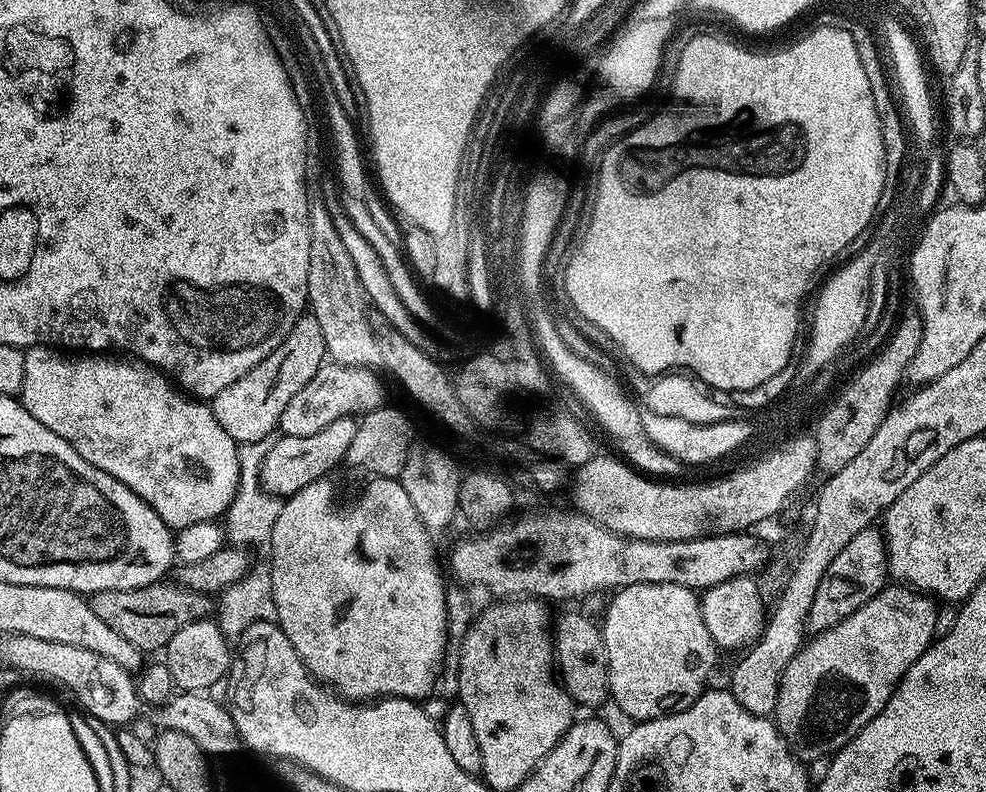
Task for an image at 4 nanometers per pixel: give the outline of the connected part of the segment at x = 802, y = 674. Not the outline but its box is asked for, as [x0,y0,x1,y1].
[774,586,937,760]

